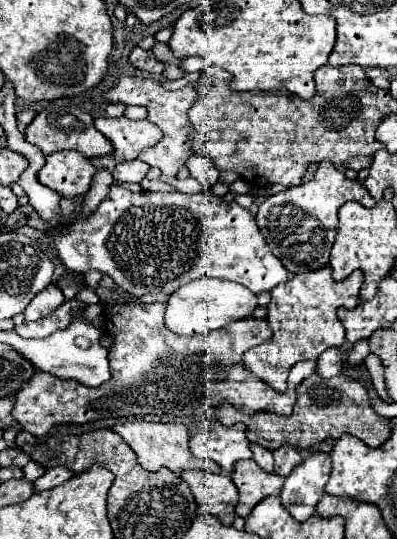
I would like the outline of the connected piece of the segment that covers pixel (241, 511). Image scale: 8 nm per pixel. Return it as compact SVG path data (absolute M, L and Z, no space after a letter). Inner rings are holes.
M254 460L236 462L236 468L230 478L240 494L240 500L236 504L236 516L242 518L246 518L260 500L268 496L280 496L280 488L284 486L282 476L264 472Z

